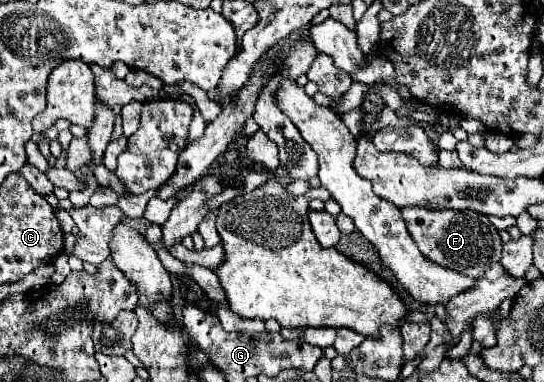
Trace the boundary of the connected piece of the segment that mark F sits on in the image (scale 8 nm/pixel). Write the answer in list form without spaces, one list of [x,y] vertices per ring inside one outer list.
[[[405,207],[401,209],[401,217],[407,223],[407,229],[417,243],[419,251],[433,263],[441,267],[449,267],[453,271],[461,271],[469,277],[481,277],[491,263],[501,259],[503,243],[499,231],[487,219],[487,215],[465,209],[449,209],[449,211],[425,211],[423,207]]]

